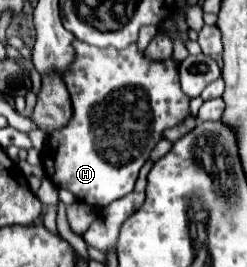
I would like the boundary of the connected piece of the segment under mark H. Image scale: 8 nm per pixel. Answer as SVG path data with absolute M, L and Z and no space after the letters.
M76 40L74 50L76 50L76 60L72 64L72 70L64 76L64 82L72 98L74 114L66 128L50 134L48 144L42 150L42 164L46 176L54 182L56 188L70 190L84 204L104 208L110 202L134 190L138 172L148 160L156 142L162 138L162 130L176 126L188 116L190 98L180 90L178 68L174 60L168 62L146 60L138 52L136 44L124 50L116 50L116 48L96 48Z

